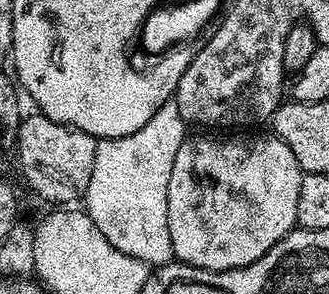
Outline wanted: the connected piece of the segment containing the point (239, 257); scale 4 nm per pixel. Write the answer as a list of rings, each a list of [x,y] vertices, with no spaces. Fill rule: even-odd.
[[[275,135],[269,137],[193,137],[186,136],[184,143],[175,154],[175,164],[171,166],[171,183],[167,183],[167,227],[171,231],[171,247],[173,256],[180,264],[194,265],[207,271],[227,271],[228,269],[238,269],[247,267],[255,263],[279,239],[283,239],[297,225],[297,211],[299,209],[299,183],[303,176],[299,167],[299,159],[295,159],[295,154],[291,152],[291,147],[283,143]]]

